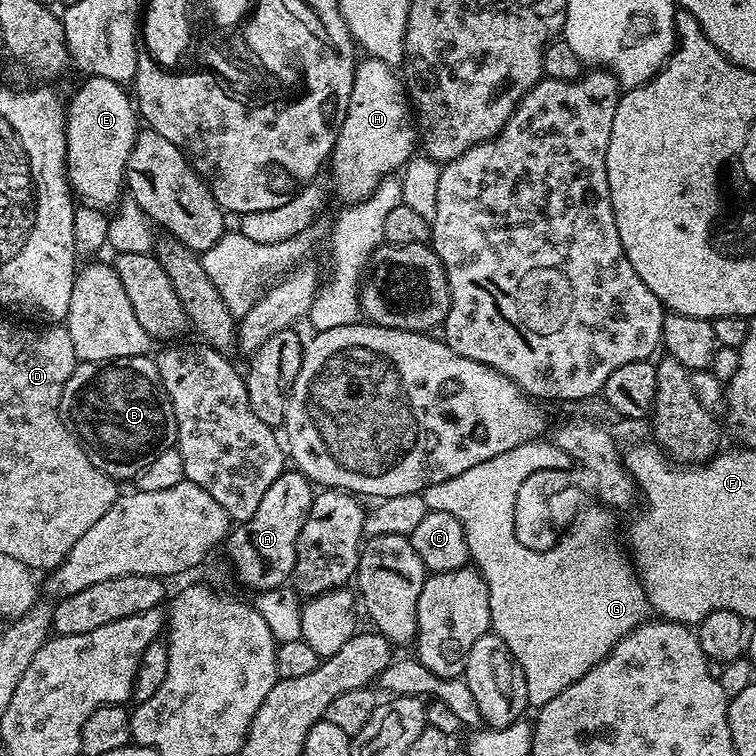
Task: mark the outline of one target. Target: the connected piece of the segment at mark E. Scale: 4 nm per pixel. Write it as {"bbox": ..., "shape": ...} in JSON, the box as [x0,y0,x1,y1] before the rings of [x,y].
{"bbox":[66,76,138,210],"shape":[[[89,76],[83,82],[66,104],[68,182],[85,205],[108,210],[121,203],[120,191],[123,193],[126,188],[128,159],[138,131],[138,112],[133,97],[124,93],[125,85],[97,76]]]}

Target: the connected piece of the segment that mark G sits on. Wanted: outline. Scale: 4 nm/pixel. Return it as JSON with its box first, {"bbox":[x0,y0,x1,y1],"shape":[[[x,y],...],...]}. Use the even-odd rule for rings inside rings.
{"bbox":[422,442,650,710],"shape":[[[533,442],[531,444],[523,444],[522,446],[514,446],[514,450],[506,450],[506,454],[498,454],[494,458],[490,458],[486,462],[478,462],[478,466],[470,466],[470,470],[462,470],[462,474],[458,474],[454,478],[450,478],[446,482],[438,482],[434,486],[424,489],[422,499],[424,499],[424,508],[427,511],[448,511],[462,524],[462,530],[465,531],[466,542],[469,544],[469,557],[477,572],[484,577],[488,584],[488,593],[490,594],[490,618],[492,619],[491,631],[495,632],[498,638],[502,638],[502,642],[506,642],[506,646],[510,650],[510,654],[514,654],[514,658],[518,662],[518,666],[522,666],[522,674],[526,678],[526,694],[528,695],[528,703],[533,709],[539,710],[542,706],[546,706],[546,702],[550,702],[550,698],[555,698],[557,694],[562,694],[562,690],[566,690],[566,686],[570,686],[578,678],[582,678],[582,674],[589,672],[591,668],[598,662],[602,662],[612,652],[612,647],[620,641],[623,636],[630,634],[639,624],[645,623],[650,616],[650,605],[648,595],[644,592],[644,584],[634,567],[633,561],[627,555],[624,556],[616,548],[611,548],[608,544],[603,544],[597,538],[561,538],[556,546],[548,546],[548,552],[536,552],[536,543],[530,542],[530,534],[524,534],[524,542],[518,538],[516,532],[516,511],[514,506],[517,505],[517,497],[522,490],[522,482],[530,480],[530,474],[536,476],[536,472],[542,471],[545,474],[547,469],[559,465],[562,459],[562,453],[555,444],[547,442]]]}

